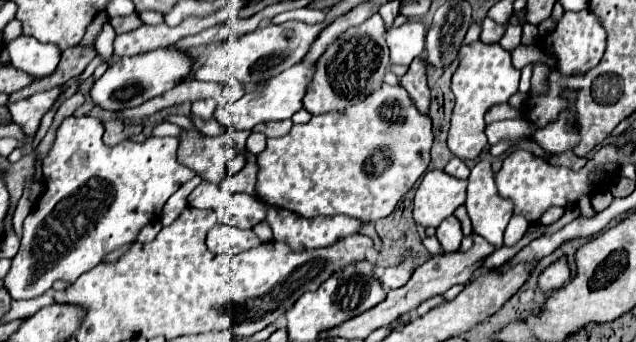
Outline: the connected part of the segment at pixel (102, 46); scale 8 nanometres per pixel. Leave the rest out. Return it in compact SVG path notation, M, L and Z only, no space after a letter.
M107 17L107 21L103 23L103 29L101 29L101 33L97 35L97 41L95 41L99 55L103 55L105 59L113 53L113 39L115 39L115 31L111 27L111 17Z

